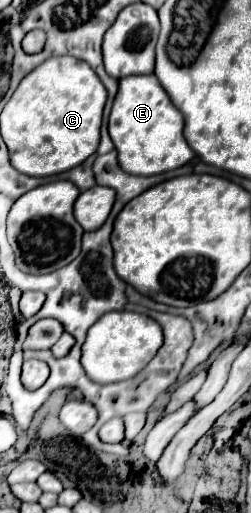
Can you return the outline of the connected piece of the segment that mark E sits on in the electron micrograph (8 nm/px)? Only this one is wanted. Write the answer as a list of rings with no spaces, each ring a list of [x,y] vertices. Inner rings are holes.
[[[132,75],[120,79],[120,89],[112,105],[108,131],[118,151],[120,167],[132,175],[166,173],[190,163],[196,157],[182,133],[182,113],[172,105],[170,97],[154,75]]]

